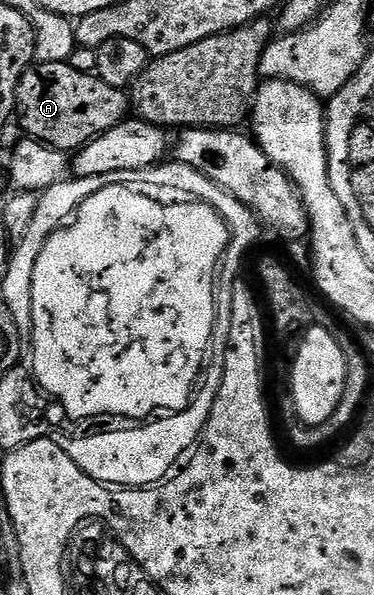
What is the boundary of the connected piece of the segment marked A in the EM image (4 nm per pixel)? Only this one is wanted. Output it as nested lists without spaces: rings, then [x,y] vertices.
[[[37,62],[25,70],[19,80],[17,89],[16,117],[21,117],[24,133],[36,142],[44,142],[56,150],[76,152],[93,138],[98,138],[107,128],[115,128],[131,110],[131,98],[125,90],[111,88],[111,84],[103,84],[96,73],[84,74],[71,68],[68,62]]]

